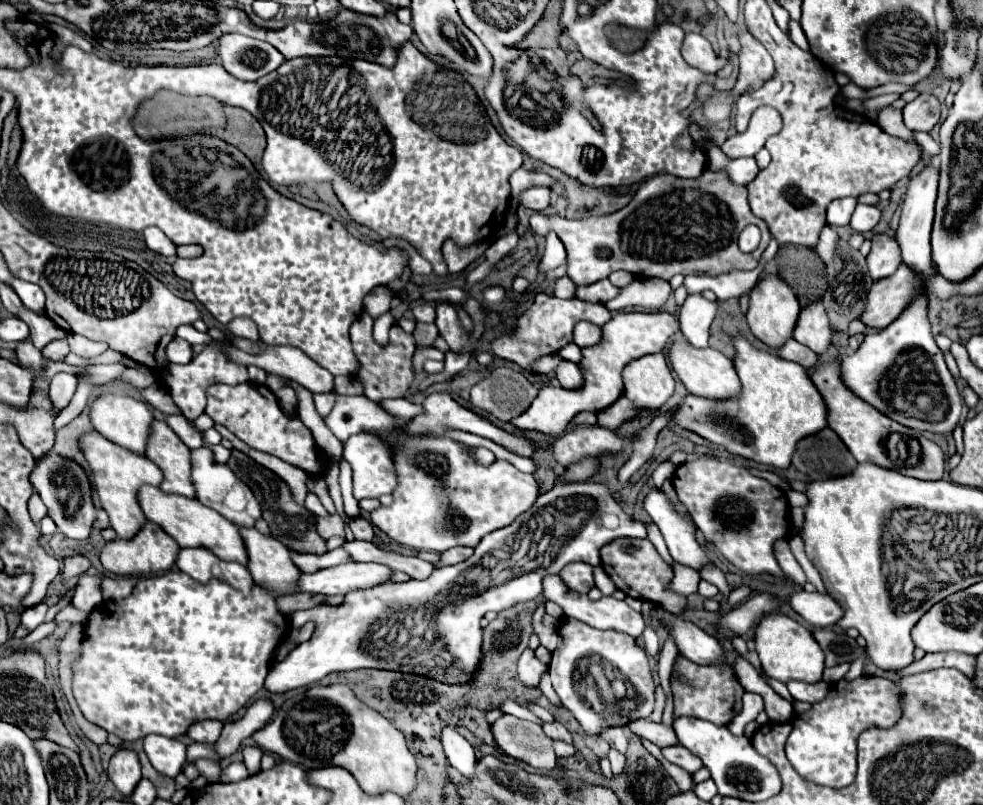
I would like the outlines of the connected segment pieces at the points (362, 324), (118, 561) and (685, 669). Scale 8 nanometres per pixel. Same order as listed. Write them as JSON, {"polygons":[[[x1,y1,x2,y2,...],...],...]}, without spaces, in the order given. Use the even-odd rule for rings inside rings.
{"polygons":[[[363,313,350,327,350,341,354,347,354,353,358,361,362,363,358,377,364,383,364,395,372,401,380,399,396,399,404,397,414,381,414,371,412,371,412,355,414,355,414,337,408,335,398,323,392,325,390,329,390,343,388,347,376,345,373,339,373,319]],[[148,521,142,527,142,531,138,531,138,535,134,539,130,539,130,541,114,539,114,541,106,543,102,553,100,553,100,561,102,561,106,571,122,575,122,577,148,575,148,573,166,573,166,571,170,571,174,567,178,551,180,551,178,543,170,535,166,535,158,525]],[[678,656,674,662,670,685,674,695,674,717,688,715,706,719,714,725,728,725,742,711,744,687,738,683,732,667,702,666],[674,675,682,675,682,679,674,679]]]}

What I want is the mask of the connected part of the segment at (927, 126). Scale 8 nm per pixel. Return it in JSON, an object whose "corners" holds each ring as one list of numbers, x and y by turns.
{"corners":[[922,93,904,109,904,125,912,131,930,131,940,119,940,101,934,95]]}

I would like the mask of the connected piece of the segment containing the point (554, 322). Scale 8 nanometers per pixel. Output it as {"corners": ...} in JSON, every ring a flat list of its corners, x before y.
{"corners":[[536,295,532,307,518,319,518,333,516,335,502,335,496,341,492,341,492,351,508,361,518,363,524,371,532,371,532,363,546,355,556,355,562,351,568,343,572,343,572,327,578,321,588,321,598,327,604,327,612,319,610,311,602,303,588,303,580,299,558,299,550,295]]}

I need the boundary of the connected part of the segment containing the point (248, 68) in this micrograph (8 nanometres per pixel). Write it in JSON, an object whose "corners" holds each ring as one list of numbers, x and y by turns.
{"corners":[[228,33,218,39,218,55,222,57,222,67,230,75,234,75,242,81,256,81,256,79,268,75,270,71,278,69,284,63,284,55,276,47,272,47,270,43,260,41,260,39,252,39,246,35,238,35,238,33]]}

